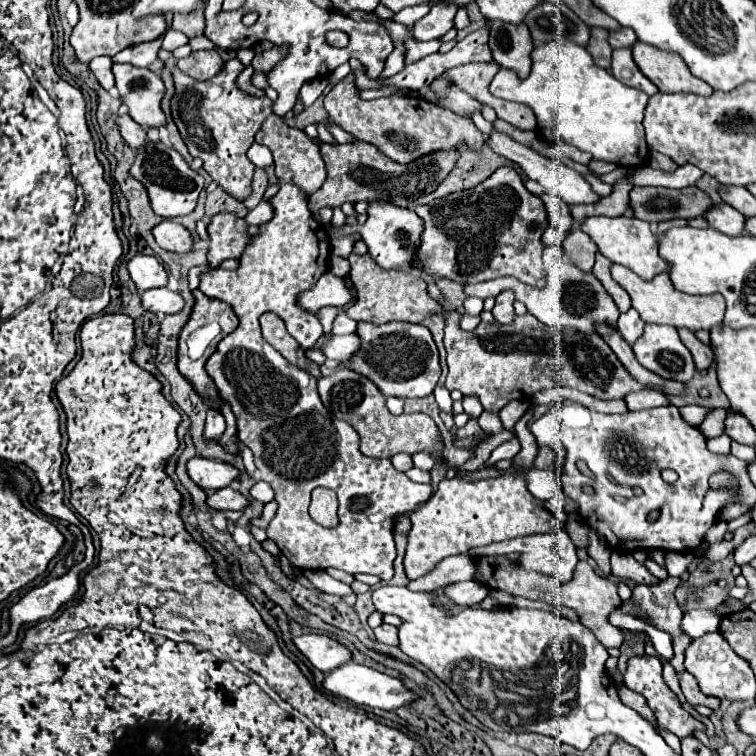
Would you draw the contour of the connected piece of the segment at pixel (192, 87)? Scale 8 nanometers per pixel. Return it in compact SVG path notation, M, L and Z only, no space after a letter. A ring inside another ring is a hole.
M235 57L225 61L223 69L209 81L197 81L175 67L175 95L171 99L171 115L185 145L189 147L189 153L203 159L203 169L213 177L213 181L239 201L251 193L251 179L255 171L255 165L247 159L247 149L253 145L261 123L273 113L273 101L269 97L253 97L237 87L235 81L241 71L243 65ZM215 89L221 89L223 93L217 97Z

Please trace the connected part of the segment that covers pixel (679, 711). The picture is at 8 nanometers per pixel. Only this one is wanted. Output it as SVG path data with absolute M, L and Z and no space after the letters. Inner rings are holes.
M635 655L635 657L631 657L627 661L627 671L623 673L623 677L625 677L625 685L631 691L635 691L635 693L639 693L639 695L643 695L647 699L647 705L653 709L659 725L665 727L665 729L669 729L671 733L675 733L679 739L687 737L687 735L693 735L693 729L705 729L703 723L699 723L695 717L691 717L681 707L677 695L667 687L667 683L663 681L661 673L663 673L663 665L661 665L659 657L655 657L655 655L641 655L641 657L637 657Z

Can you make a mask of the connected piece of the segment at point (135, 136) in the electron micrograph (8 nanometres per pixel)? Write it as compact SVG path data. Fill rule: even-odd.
M121 115L117 117L117 127L119 127L119 133L121 137L133 147L133 149L139 149L139 145L143 145L145 141L145 131L139 123L135 123L129 115Z

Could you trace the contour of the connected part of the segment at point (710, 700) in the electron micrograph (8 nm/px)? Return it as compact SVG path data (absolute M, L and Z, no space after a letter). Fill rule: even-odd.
M677 673L677 679L679 679L679 685L681 685L681 691L687 699L687 703L691 705L705 705L709 709L717 709L719 707L719 699L715 697L707 697L699 691L699 685L697 681L691 677L691 673Z

